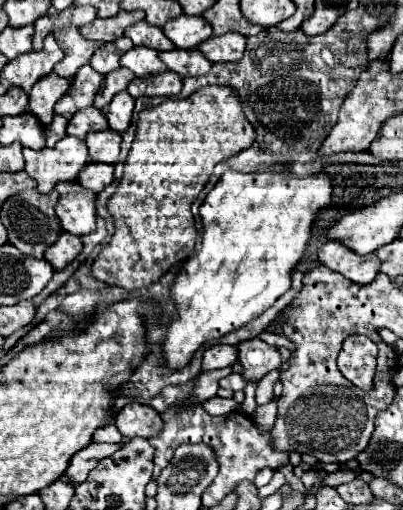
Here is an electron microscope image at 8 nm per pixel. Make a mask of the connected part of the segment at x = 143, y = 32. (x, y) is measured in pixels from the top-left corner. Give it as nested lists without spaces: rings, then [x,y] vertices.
[[[146,21],[130,25],[130,29],[126,29],[124,35],[130,37],[134,41],[134,45],[144,45],[144,47],[150,47],[150,49],[156,49],[156,51],[174,49],[174,43],[162,33],[162,29],[148,25]]]

